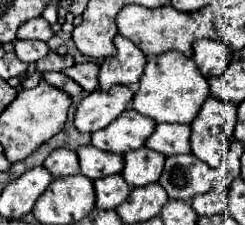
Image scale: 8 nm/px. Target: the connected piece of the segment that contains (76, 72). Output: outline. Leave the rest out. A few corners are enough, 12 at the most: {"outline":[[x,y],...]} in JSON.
{"outline":[[82,63],[64,69],[84,91],[98,89],[98,65]]}

